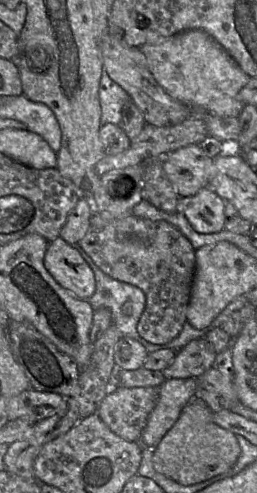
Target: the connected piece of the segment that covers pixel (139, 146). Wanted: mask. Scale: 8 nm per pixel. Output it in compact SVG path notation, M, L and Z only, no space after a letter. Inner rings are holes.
M189 118L184 122L174 126L158 127L145 123L141 133L133 140L130 140L128 149L117 155L105 153L95 166L98 177L110 172L117 171L143 163L147 159L160 159L178 148L199 144L208 136L207 126L201 118Z

